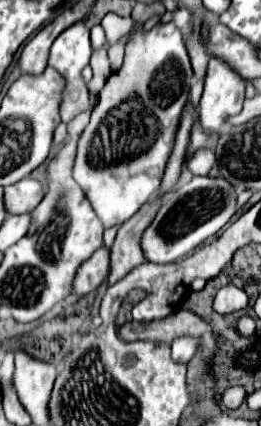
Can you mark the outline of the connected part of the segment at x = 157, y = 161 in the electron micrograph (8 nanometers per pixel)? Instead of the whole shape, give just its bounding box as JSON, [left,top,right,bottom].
[72,21,192,229]

